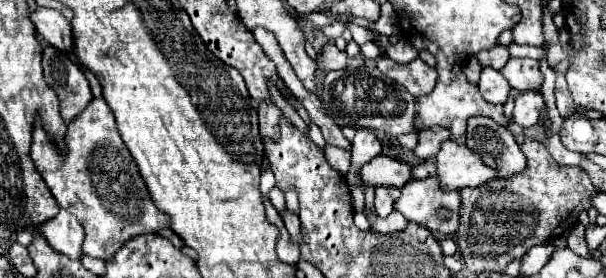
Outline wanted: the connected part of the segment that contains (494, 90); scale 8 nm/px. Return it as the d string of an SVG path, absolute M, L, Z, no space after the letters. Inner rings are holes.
M483 69L481 71L481 79L479 79L479 91L481 91L481 95L483 95L485 101L503 105L509 99L511 87L509 87L507 79L499 71L495 71L495 69Z

